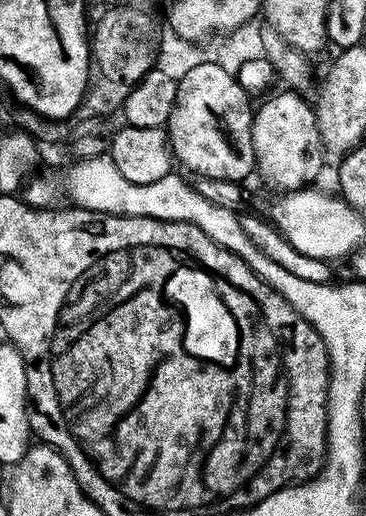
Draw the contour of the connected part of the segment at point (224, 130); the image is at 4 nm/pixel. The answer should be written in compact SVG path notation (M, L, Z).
M212 62L205 63L203 65L196 66L195 69L188 71L184 75L182 80L177 81L177 97L175 98L175 106L171 110L171 118L167 125L167 131L169 133L169 142L173 146L174 157L178 161L181 160L190 168L191 171L195 172L198 177L206 176L207 178L223 179L229 181L241 182L244 176L254 175L255 165L257 162L257 155L255 154L255 146L253 145L253 118L255 115L254 105L249 105L251 96L248 92L245 92L241 88L240 82L237 80L234 73L229 72L223 66L214 64Z

